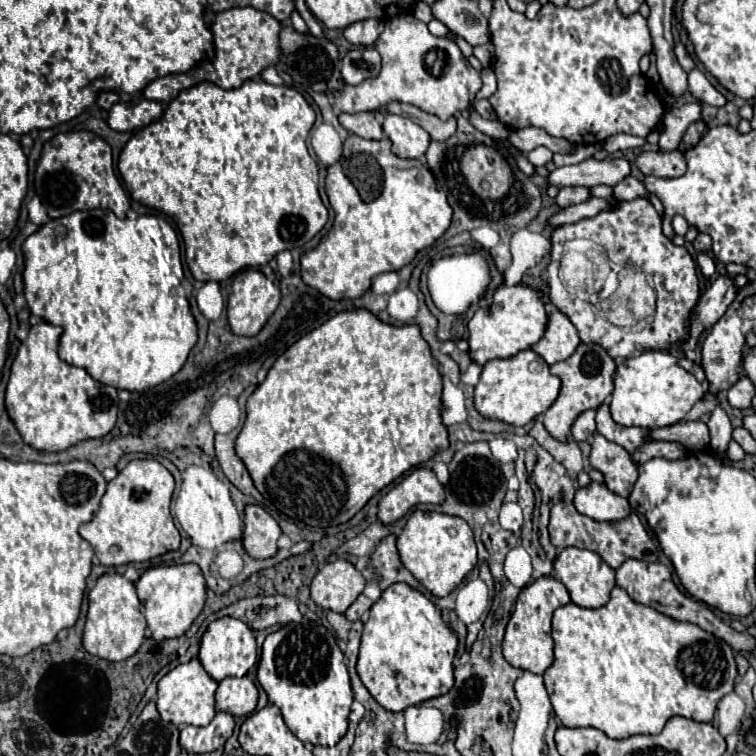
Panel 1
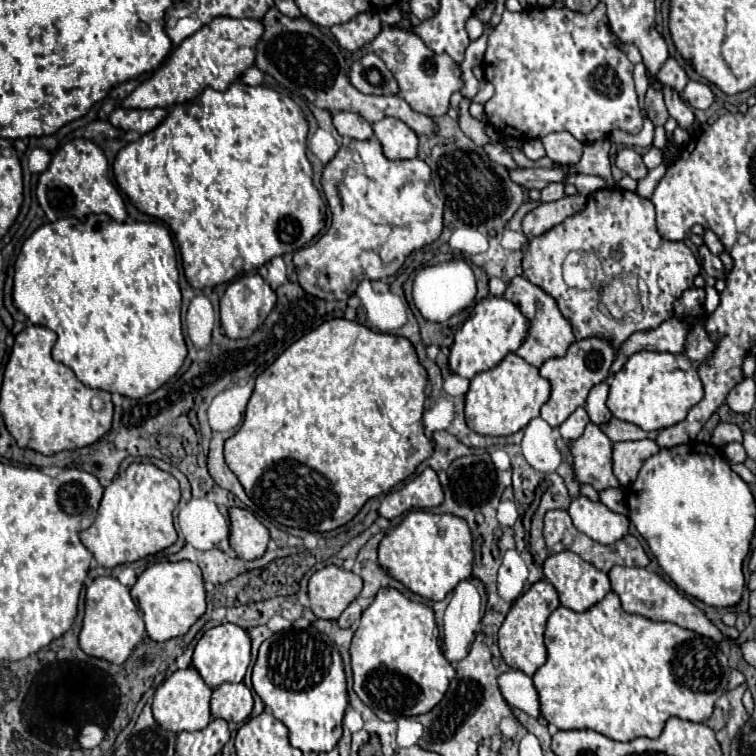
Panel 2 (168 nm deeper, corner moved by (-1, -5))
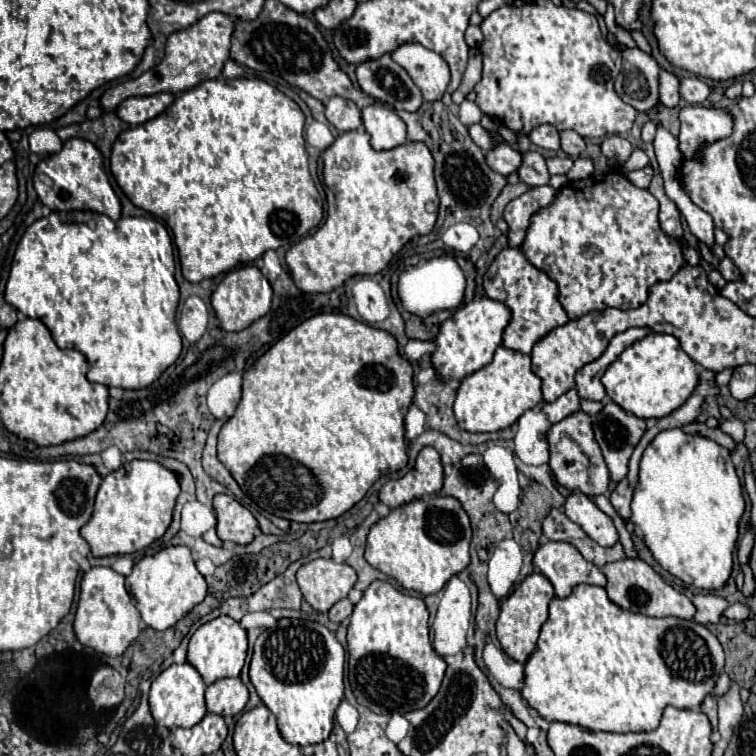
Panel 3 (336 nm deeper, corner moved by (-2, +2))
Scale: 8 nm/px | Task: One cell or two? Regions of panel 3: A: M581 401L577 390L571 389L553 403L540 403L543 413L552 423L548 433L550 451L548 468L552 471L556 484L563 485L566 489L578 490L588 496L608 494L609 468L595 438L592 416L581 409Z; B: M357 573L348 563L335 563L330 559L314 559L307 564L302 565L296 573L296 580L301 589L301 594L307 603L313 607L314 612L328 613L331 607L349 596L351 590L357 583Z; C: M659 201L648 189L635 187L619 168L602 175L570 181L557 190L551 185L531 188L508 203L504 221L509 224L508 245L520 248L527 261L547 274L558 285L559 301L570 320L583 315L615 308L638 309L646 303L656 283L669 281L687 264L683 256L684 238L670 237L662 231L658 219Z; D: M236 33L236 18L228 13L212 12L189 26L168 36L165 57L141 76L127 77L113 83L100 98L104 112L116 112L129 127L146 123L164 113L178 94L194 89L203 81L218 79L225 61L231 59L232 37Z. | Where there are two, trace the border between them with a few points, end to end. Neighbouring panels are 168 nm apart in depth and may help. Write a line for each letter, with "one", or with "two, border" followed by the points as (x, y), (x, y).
A: two, border (581, 410), (577, 410), (552, 424)
B: one
C: two, border (558, 190), (555, 199), (530, 219), (530, 224), (520, 247)
D: two, border (175, 96), (171, 92), (129, 96), (115, 109), (116, 111)

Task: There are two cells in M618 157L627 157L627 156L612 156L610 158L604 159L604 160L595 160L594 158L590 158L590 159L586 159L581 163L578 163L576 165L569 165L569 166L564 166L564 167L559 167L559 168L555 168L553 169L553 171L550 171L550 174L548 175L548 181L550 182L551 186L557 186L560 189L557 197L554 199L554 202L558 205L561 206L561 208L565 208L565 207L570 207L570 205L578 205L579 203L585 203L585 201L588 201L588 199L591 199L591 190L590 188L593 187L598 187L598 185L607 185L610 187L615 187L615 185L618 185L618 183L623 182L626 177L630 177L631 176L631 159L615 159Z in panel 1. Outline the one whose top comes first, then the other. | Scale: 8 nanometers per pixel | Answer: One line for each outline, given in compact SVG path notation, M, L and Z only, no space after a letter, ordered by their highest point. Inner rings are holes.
M612 156L604 160L586 159L576 165L559 167L550 171L551 186L583 186L588 188L607 185L615 187L631 176L631 159L615 159L627 156Z
M567 186L560 187L560 191L554 202L561 206L561 208L570 207L570 205L578 205L585 203L591 199L591 190L583 186Z

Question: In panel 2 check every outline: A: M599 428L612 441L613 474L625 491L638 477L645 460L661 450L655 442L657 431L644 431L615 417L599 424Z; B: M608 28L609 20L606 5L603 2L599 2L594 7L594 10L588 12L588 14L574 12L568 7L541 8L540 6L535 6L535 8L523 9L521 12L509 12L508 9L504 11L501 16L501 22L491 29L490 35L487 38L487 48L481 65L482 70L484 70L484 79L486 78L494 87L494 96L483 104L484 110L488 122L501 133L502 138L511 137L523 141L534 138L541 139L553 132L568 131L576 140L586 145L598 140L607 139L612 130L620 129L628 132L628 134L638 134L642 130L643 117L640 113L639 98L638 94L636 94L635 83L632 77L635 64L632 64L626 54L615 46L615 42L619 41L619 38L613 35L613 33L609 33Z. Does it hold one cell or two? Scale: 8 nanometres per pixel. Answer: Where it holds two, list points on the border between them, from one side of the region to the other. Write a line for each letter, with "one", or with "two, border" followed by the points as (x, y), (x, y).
A: two, border (654, 440), (645, 437), (641, 439), (619, 440), (612, 443)
B: one

